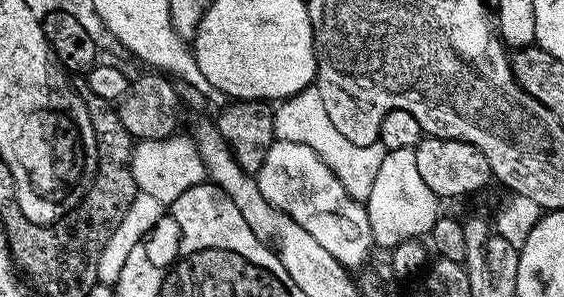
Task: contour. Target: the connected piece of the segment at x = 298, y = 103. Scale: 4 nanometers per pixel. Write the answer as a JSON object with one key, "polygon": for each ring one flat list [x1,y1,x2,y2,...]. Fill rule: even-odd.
{"polygon":[[315,86,282,101,274,109,274,113,276,140,309,146,309,150,313,150,313,154,317,154,317,158,321,158,321,162,325,162,325,166,329,166,329,170,337,174,341,186,345,186,352,200,367,201,372,193,373,182,376,181,377,170,381,167,381,160,388,152,384,144,376,142,370,146,357,146,357,142,349,142,349,138,345,138,345,134,341,134,337,126,333,126,325,109,325,102]]}

